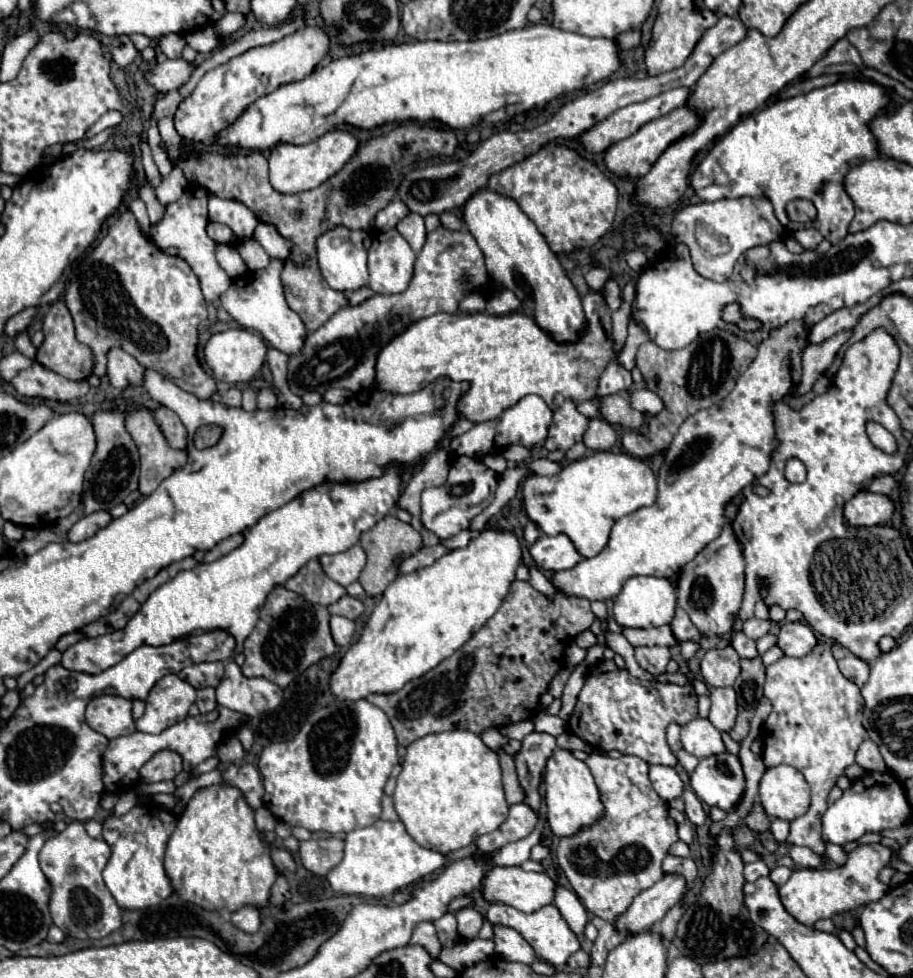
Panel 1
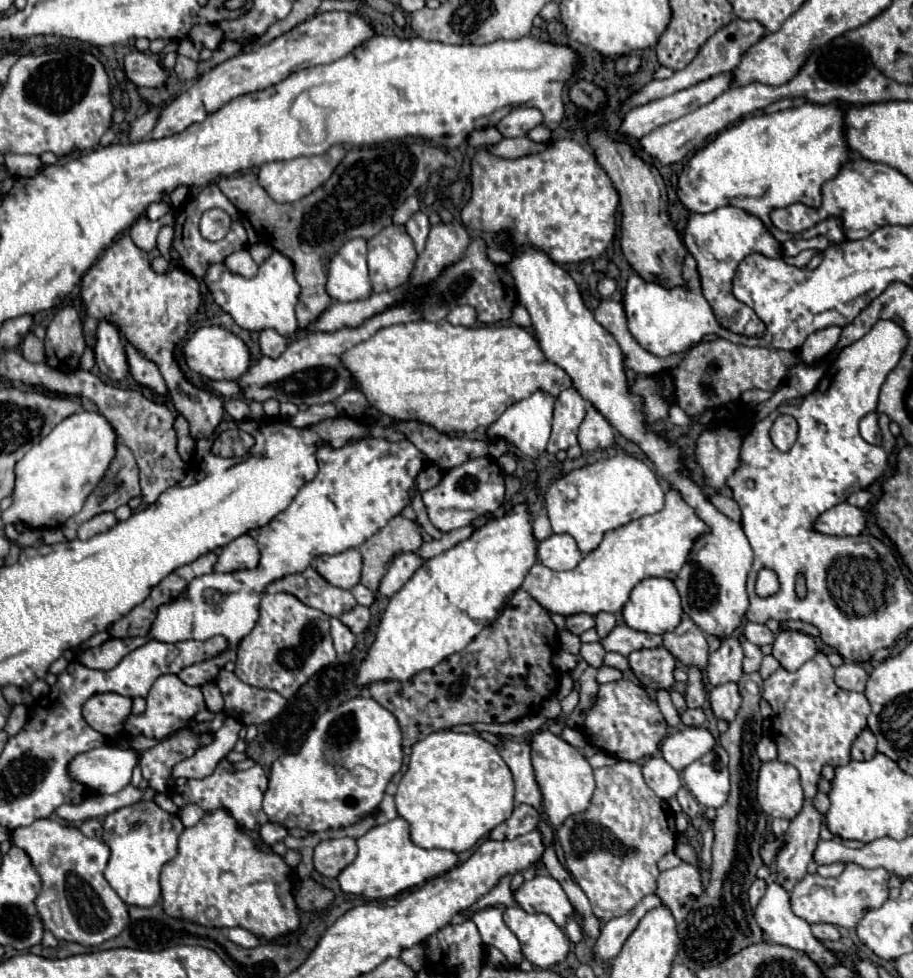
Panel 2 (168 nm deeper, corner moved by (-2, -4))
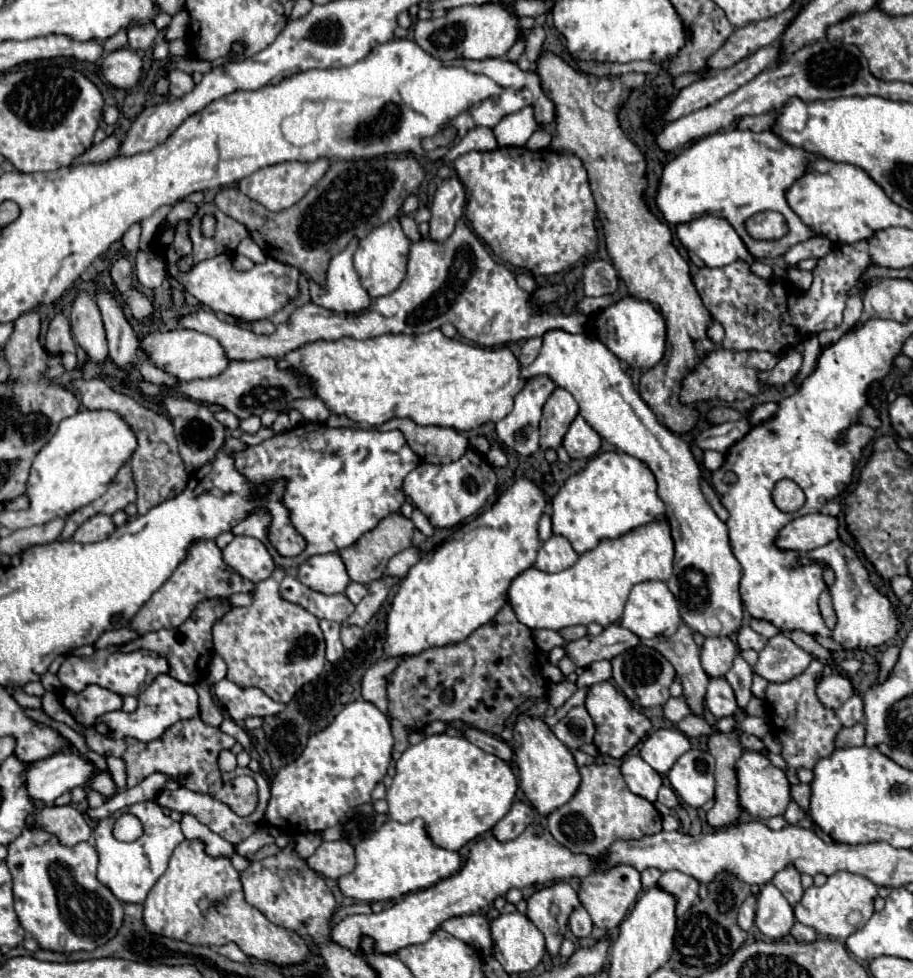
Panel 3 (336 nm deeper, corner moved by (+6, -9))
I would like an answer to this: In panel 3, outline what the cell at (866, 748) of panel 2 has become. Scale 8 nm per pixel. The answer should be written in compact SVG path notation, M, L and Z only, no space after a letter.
M857 722L855 726L849 728L841 728L837 738L835 738L835 746L863 746L865 742L865 726L861 722Z

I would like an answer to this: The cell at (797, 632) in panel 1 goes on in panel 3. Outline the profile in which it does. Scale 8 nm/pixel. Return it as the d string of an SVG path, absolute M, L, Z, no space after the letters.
M779 632L759 652L759 660L753 670L767 682L779 684L779 682L787 682L787 680L803 674L811 660L813 660L811 654L807 654L791 638L787 638Z

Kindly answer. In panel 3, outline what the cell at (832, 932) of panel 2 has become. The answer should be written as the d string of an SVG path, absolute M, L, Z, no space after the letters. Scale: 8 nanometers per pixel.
M795 922L793 928L791 928L791 936L793 936L797 942L813 942L815 936L817 936L817 932L815 932L813 928L801 924L801 922Z

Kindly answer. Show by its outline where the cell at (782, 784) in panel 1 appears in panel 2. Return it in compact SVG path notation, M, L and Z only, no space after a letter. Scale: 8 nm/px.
M781 761L763 763L757 781L757 801L771 817L795 819L805 801L797 769Z

